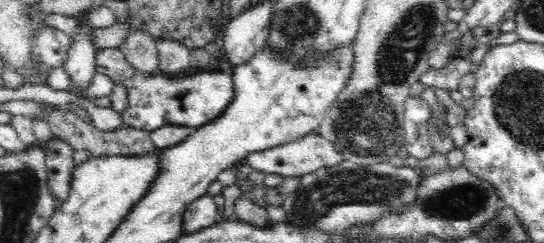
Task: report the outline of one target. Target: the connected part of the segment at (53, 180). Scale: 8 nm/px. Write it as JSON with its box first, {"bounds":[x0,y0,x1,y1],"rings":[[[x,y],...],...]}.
{"bounds":[42,136,74,202],"rings":[[[51,136],[42,144],[46,155],[46,172],[49,173],[50,188],[62,202],[69,195],[69,184],[74,170],[73,150],[69,144]]]}

